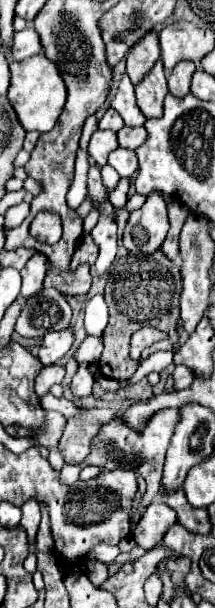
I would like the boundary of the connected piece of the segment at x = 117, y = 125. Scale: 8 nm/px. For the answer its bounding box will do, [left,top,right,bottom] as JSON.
[98,108,124,132]

